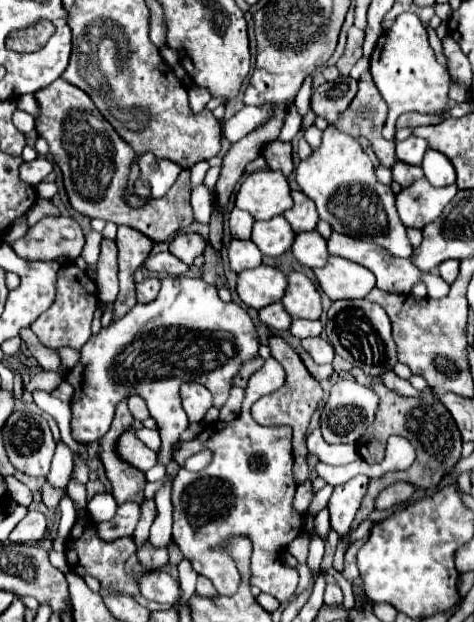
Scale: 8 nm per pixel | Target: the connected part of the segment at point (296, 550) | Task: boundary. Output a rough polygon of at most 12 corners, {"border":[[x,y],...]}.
{"border":[[300,534],[286,546],[300,564],[306,564],[310,536]]}

